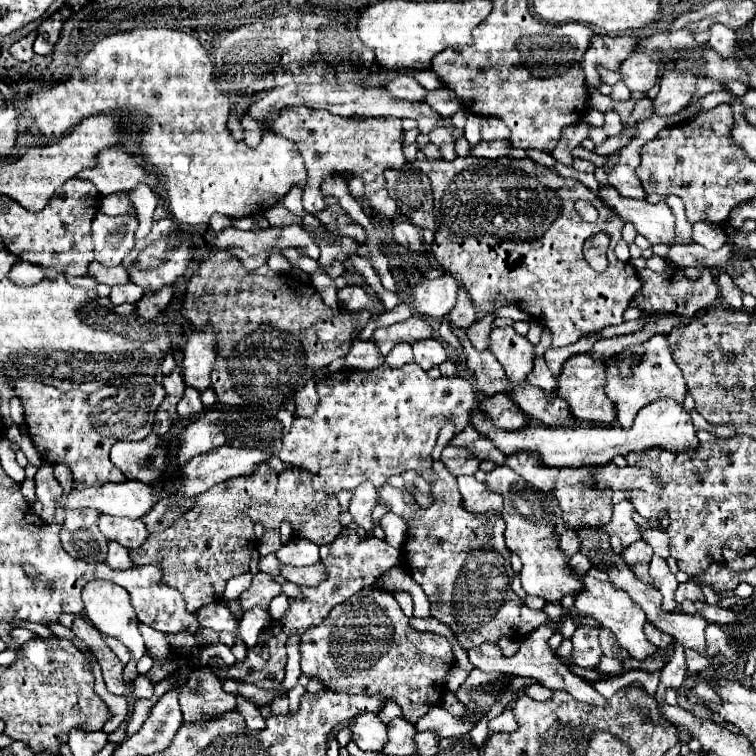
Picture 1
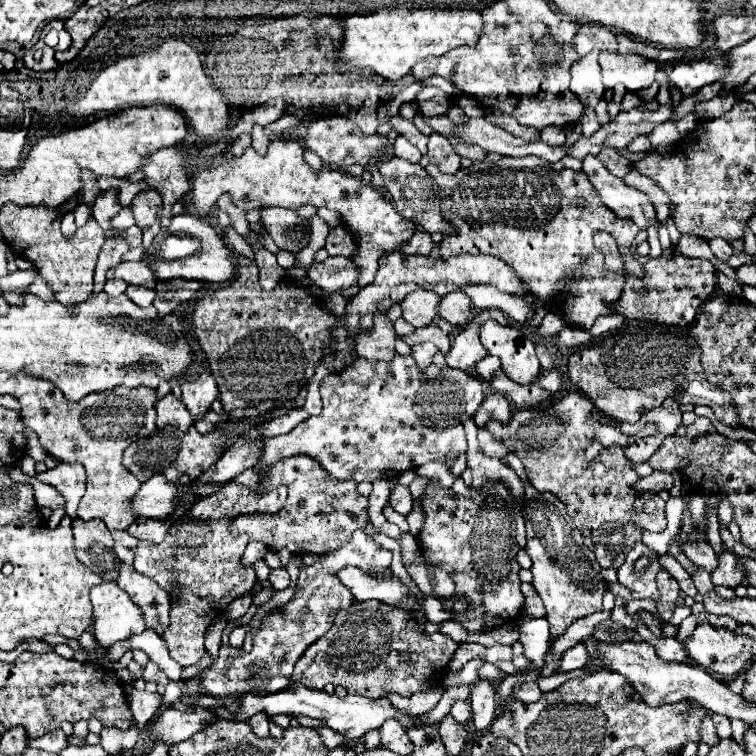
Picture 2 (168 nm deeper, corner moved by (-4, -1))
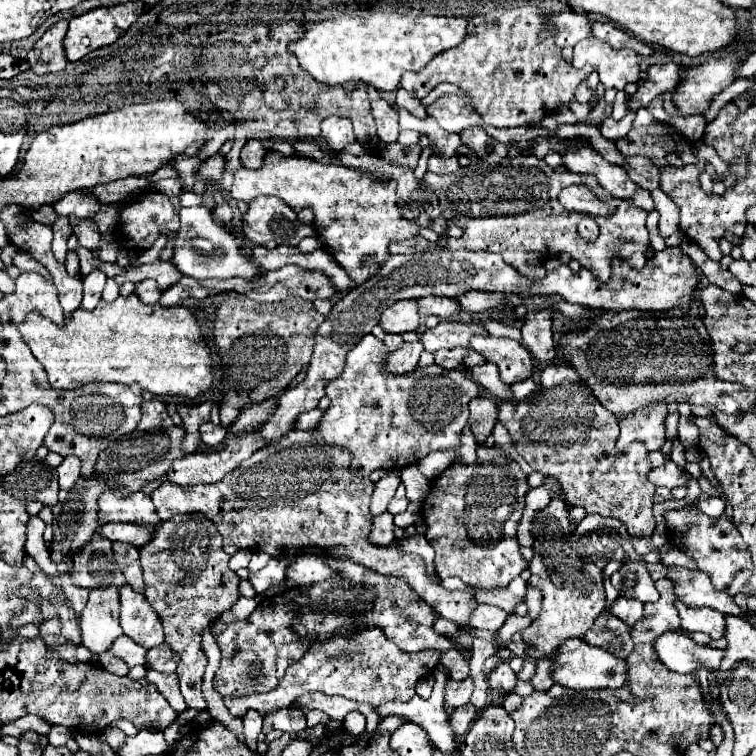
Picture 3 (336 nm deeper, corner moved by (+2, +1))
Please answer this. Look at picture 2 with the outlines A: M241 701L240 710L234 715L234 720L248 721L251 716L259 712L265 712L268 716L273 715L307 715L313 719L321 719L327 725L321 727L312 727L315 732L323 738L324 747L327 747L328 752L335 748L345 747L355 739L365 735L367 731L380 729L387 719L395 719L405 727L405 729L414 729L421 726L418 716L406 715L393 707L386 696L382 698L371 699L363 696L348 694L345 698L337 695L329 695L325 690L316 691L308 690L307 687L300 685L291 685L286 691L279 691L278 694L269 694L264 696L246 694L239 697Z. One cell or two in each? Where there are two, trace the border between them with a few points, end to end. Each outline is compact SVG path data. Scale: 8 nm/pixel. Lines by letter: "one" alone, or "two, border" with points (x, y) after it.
A: two, border (327, 724), (339, 735), (341, 745)

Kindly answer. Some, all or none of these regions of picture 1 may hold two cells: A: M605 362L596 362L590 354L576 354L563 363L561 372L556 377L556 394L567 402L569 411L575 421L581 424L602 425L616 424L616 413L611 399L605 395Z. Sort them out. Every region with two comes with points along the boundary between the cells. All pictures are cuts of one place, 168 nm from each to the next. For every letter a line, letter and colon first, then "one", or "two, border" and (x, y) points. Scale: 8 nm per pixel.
A: one

